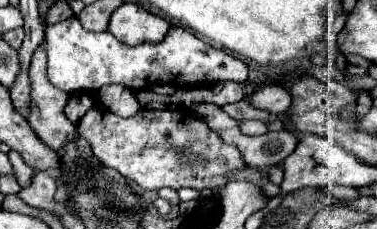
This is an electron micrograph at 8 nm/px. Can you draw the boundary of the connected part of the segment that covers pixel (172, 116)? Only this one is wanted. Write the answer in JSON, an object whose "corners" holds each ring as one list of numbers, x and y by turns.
{"corners":[[89,110,79,134,87,138,95,158,143,190,159,190,163,186,181,190,215,190,227,184,227,172,243,168,245,162,235,146,227,146,217,132,207,128,193,110,139,110,131,118,121,118,109,110]]}

